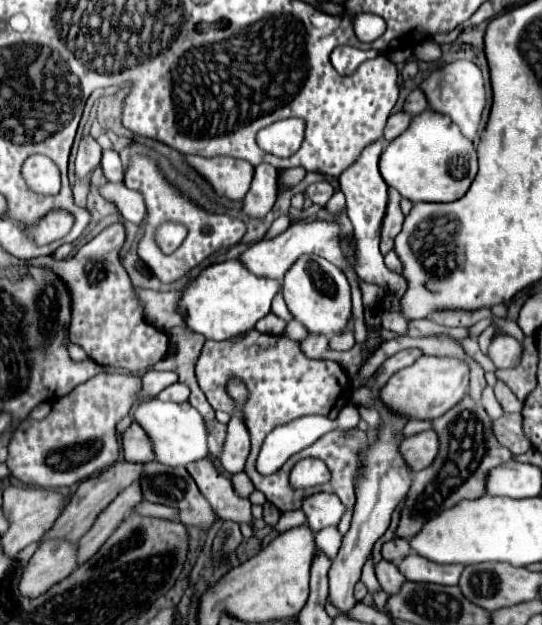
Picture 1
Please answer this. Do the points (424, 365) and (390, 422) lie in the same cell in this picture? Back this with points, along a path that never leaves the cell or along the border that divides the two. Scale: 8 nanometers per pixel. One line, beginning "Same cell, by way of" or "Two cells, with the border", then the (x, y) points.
Two cells, with the border (410, 419), (408, 415), (400, 415), (399, 412), (394, 411), (392, 407), (384, 403), (384, 399), (382, 398)

